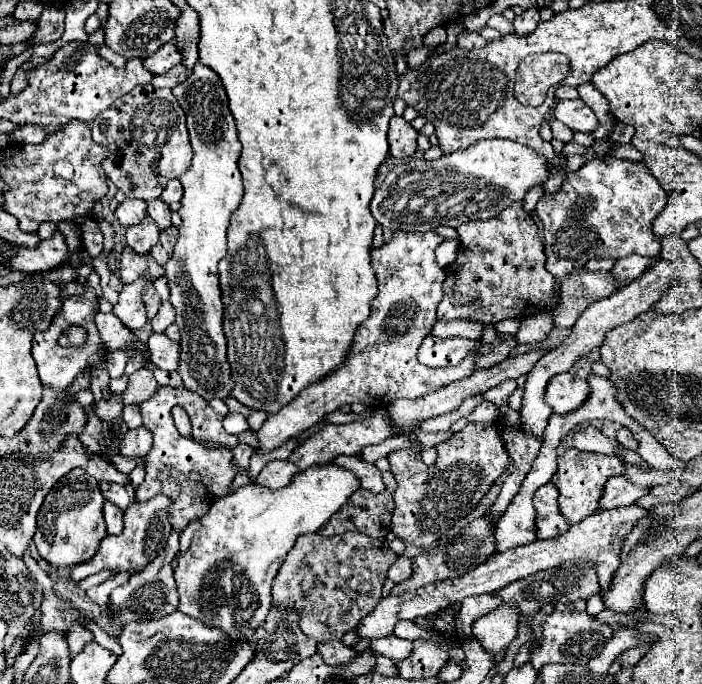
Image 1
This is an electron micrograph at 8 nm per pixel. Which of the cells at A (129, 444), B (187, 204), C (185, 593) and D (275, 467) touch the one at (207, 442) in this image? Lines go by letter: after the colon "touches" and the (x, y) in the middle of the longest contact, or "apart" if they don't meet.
A: touches (153, 437)
B: touches (196, 393)
C: touches (211, 501)
D: apart

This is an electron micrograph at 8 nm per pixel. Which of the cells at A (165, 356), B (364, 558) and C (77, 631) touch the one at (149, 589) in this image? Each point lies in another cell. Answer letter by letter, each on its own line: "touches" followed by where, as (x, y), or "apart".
A: apart
B: apart
C: apart

